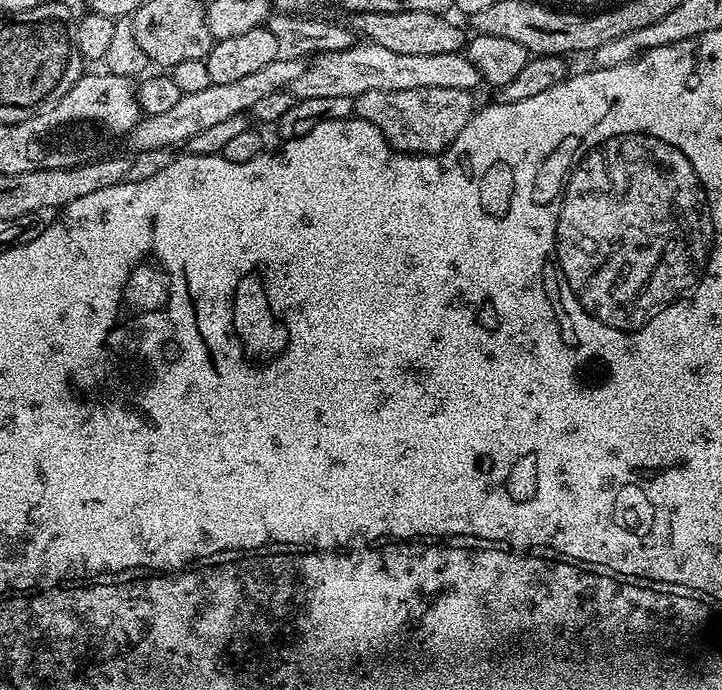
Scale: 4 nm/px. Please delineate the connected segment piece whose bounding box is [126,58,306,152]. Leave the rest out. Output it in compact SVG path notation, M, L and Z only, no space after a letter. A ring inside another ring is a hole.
M278 58L256 73L243 76L234 82L210 83L197 93L186 93L178 98L178 103L162 114L144 116L126 137L126 143L136 152L156 152L159 148L172 148L175 144L187 145L194 134L202 134L209 126L221 123L226 118L243 116L251 113L254 102L258 102L265 94L274 94L291 85L294 77L302 74L306 64L303 59L283 60Z

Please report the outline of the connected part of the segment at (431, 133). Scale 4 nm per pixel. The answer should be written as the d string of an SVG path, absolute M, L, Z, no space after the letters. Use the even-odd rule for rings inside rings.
M419 88L418 90L366 90L366 94L355 97L354 112L359 119L370 122L382 133L397 152L418 156L430 156L443 152L462 134L462 130L473 118L472 92L466 90L442 90L441 88Z

